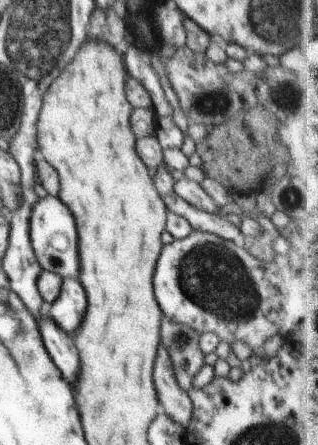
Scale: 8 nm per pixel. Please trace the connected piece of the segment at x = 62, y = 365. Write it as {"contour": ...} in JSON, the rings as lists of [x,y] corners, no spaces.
{"contour":[[[46,310],[41,311],[43,318],[38,323],[40,334],[43,338],[46,350],[58,370],[62,372],[64,380],[68,384],[76,384],[78,382],[78,374],[80,374],[80,356],[78,350],[72,342],[72,336],[64,332],[48,315]]]}

